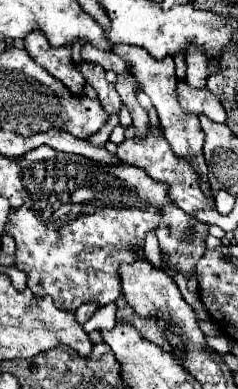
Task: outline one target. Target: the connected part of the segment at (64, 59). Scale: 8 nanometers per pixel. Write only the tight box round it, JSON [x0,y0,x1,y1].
[26,30,86,94]

